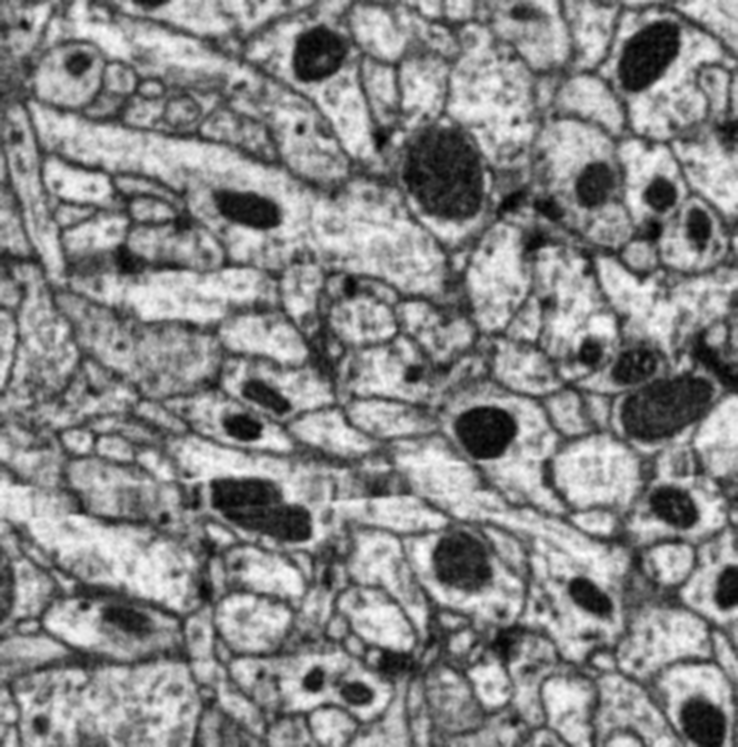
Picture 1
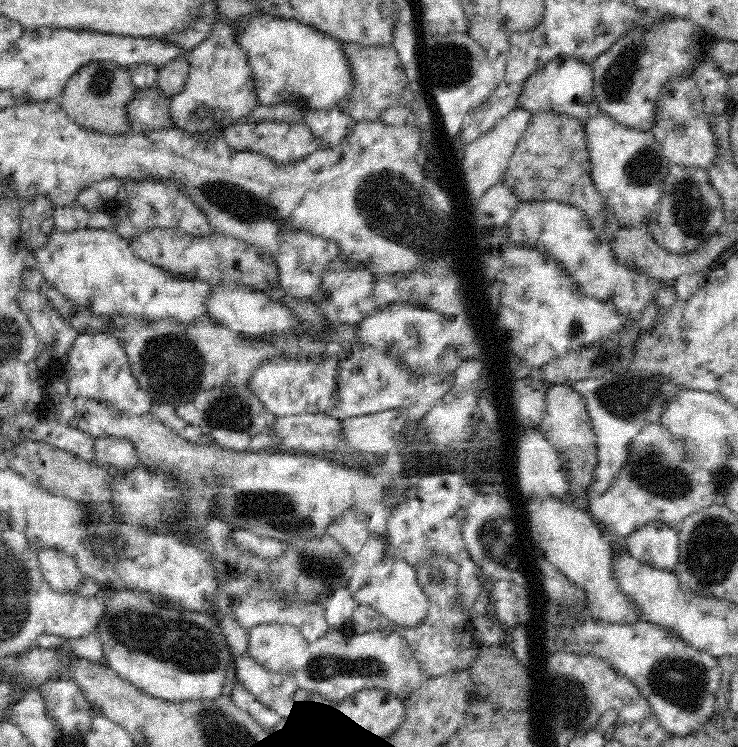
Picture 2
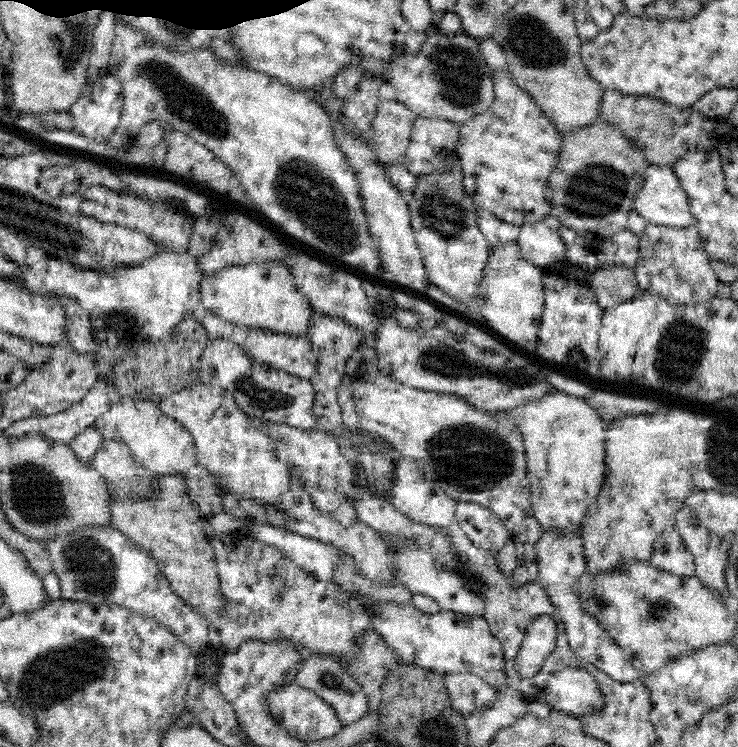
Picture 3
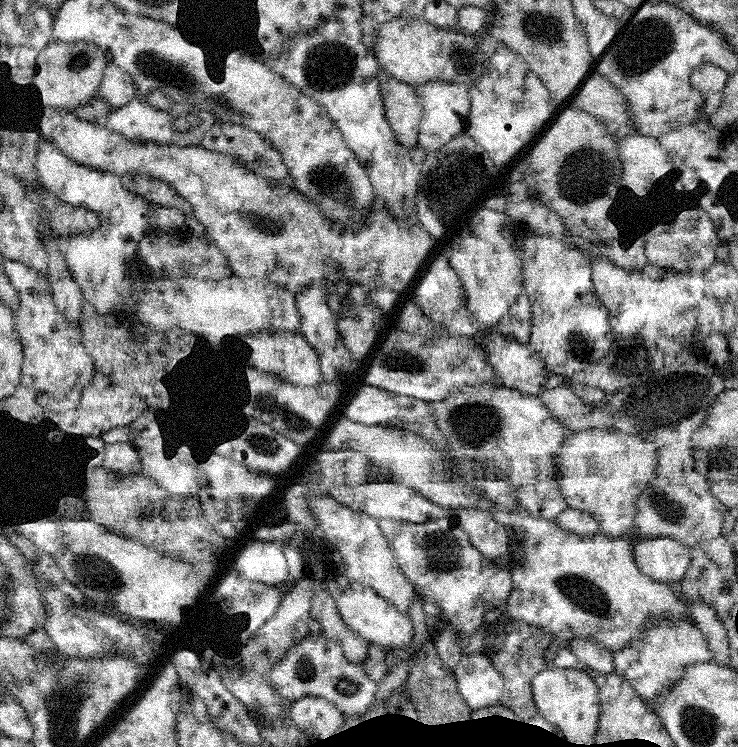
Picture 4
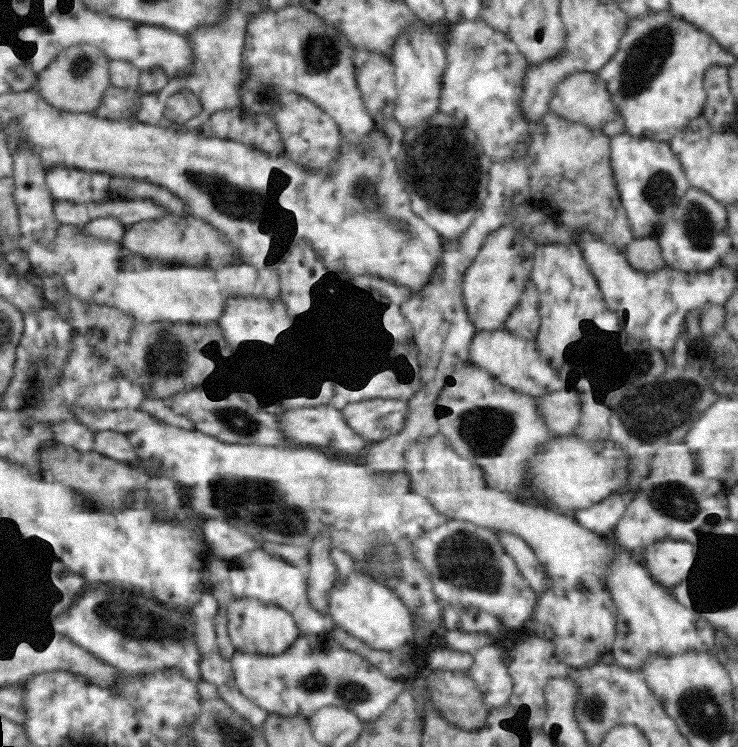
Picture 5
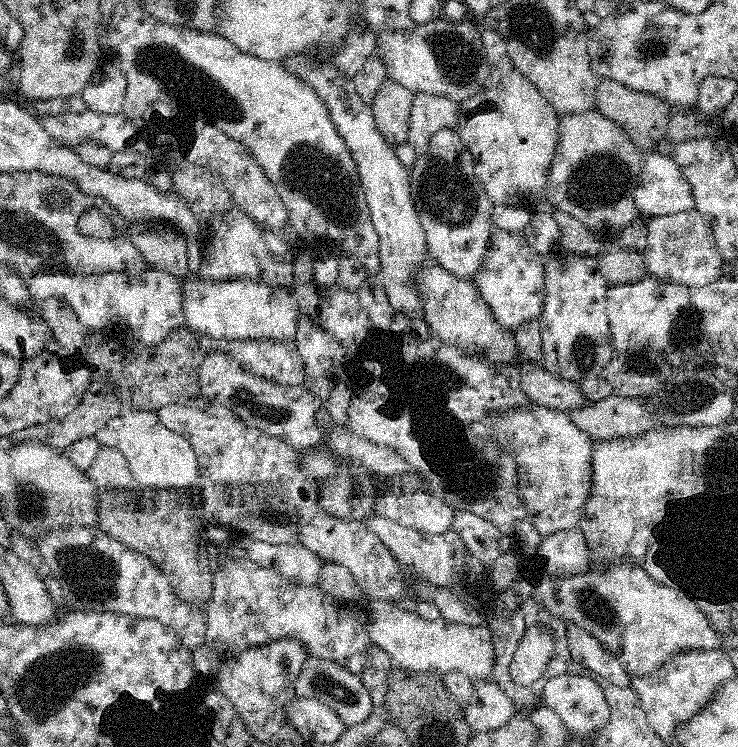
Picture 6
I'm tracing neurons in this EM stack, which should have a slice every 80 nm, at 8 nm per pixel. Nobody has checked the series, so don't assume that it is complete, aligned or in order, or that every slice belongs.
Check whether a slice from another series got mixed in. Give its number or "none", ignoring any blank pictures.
none

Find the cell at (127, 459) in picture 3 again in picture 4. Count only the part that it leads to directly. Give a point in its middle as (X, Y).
(123, 459)

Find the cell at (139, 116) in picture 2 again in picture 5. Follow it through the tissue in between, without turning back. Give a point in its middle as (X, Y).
(120, 103)

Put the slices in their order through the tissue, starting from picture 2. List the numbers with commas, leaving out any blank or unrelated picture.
2, 5, 1, 4, 6, 3

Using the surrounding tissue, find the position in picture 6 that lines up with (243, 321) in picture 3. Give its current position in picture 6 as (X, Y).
(236, 339)

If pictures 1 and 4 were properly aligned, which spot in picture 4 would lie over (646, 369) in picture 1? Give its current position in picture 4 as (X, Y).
(640, 365)

